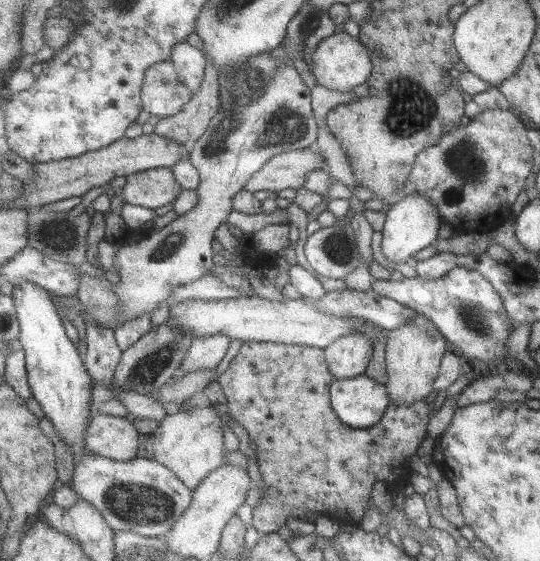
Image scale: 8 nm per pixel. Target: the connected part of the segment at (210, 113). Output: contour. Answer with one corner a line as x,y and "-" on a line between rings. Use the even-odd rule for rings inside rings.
208,60
202,87
195,91
191,102
180,113
161,118
155,125
154,133
182,144
200,140
209,128
211,119
222,110
220,77
219,67

